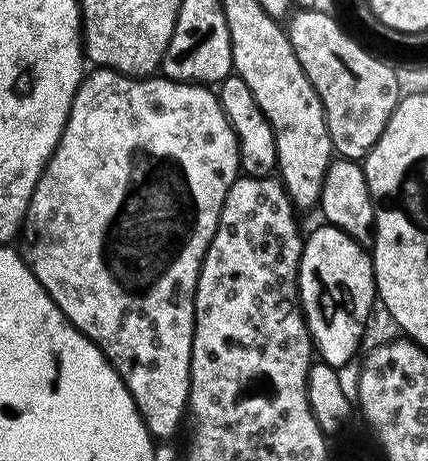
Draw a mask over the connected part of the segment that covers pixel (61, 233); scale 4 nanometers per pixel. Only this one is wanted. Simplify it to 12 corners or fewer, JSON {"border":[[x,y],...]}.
{"border":[[93,68],[19,231],[154,439],[239,177],[208,85]]}

